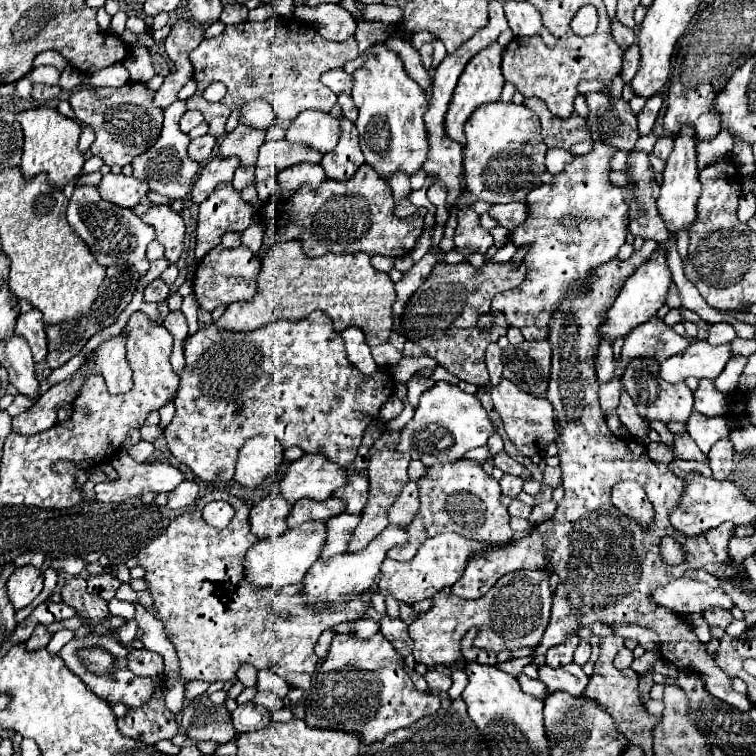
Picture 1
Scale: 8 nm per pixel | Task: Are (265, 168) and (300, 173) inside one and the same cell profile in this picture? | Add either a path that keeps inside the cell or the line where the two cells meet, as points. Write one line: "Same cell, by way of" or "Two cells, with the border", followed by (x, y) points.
Two cells, with the border (276, 177), (281, 170), (285, 170), (289, 166), (295, 166), (295, 164), (302, 164), (303, 162), (320, 164)

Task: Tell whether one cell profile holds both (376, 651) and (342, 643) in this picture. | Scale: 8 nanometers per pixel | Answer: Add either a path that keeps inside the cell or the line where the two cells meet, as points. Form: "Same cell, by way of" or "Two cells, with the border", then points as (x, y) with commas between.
Same cell, by way of (359, 649)

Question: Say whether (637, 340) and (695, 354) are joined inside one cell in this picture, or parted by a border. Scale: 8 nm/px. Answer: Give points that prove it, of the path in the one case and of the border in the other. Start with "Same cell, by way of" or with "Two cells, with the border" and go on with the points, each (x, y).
Two cells, with the border (660, 363), (663, 363), (667, 358), (671, 358), (675, 354), (679, 354), (679, 352), (683, 352), (687, 346), (692, 344), (692, 340)

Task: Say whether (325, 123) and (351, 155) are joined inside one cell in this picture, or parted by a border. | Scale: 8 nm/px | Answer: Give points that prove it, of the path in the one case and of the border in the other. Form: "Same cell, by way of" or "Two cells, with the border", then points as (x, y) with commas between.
Two cells, with the border (324, 153), (331, 152), (331, 150), (333, 150), (333, 148), (335, 148), (335, 146), (337, 146), (337, 144), (339, 143), (342, 126), (341, 118)

